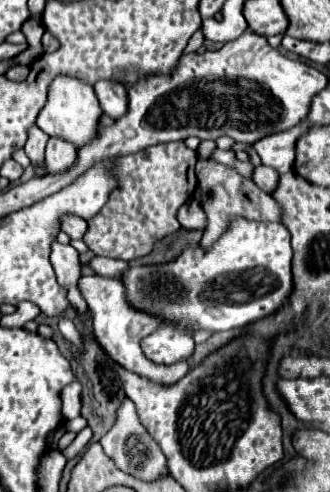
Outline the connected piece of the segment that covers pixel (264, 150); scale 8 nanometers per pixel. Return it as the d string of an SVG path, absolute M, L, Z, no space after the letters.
M294 126L286 132L278 132L274 136L266 136L254 144L254 150L262 158L264 166L274 168L280 174L286 174L292 170L296 160L296 142L302 134L306 134L310 126Z

